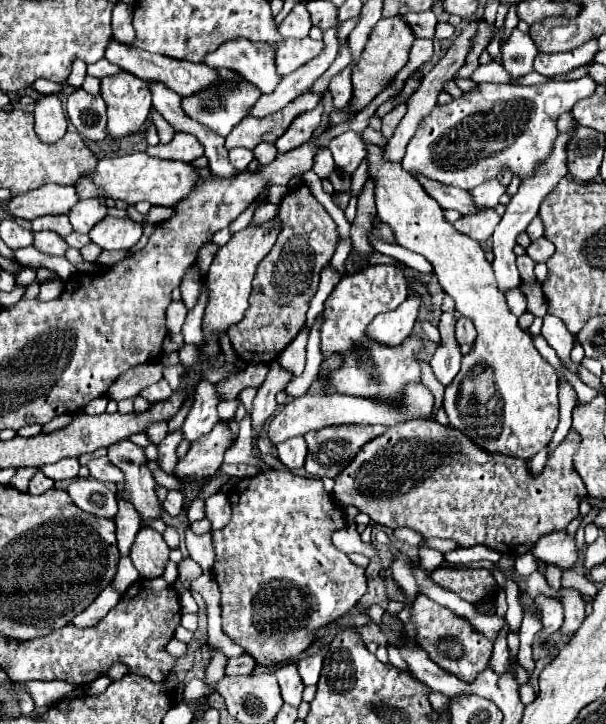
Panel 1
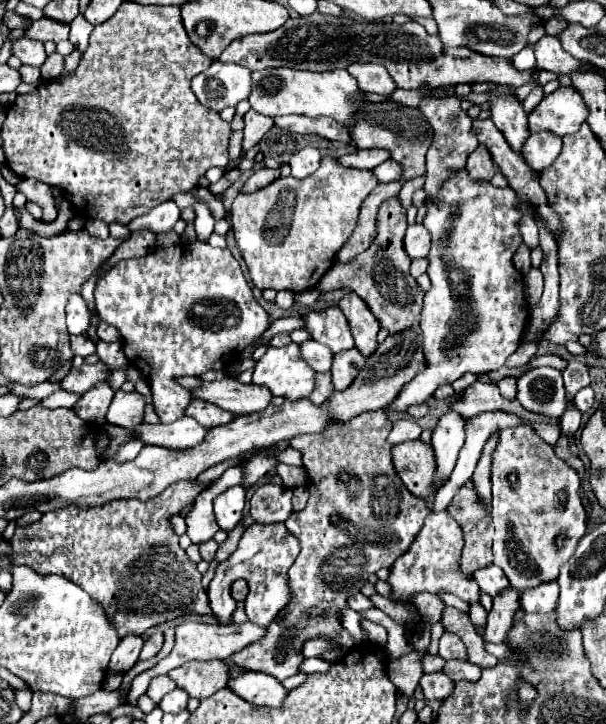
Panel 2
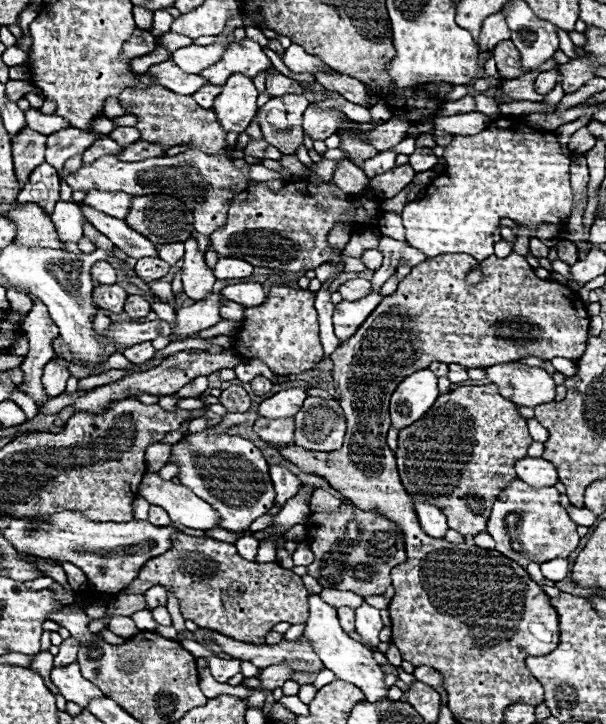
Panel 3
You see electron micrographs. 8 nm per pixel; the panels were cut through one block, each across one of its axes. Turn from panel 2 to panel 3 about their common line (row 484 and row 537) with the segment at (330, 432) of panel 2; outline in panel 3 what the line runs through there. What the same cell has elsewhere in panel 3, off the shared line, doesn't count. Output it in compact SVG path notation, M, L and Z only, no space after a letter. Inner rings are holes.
M352 502L340 504L334 512L312 512L306 522L306 538L316 556L308 566L308 574L324 588L350 590L358 596L378 596L392 584L392 568L406 562L402 530L382 514L360 510Z

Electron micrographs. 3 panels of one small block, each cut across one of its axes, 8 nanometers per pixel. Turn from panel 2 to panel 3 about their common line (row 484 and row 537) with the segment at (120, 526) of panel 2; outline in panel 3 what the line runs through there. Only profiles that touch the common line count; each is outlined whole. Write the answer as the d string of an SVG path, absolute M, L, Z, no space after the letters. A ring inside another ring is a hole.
M176 534L172 550L146 562L136 582L128 590L122 590L122 594L144 594L152 586L164 586L166 592L172 592L186 620L240 642L264 644L264 636L274 624L288 620L304 624L308 620L308 590L300 576L282 568L278 562L248 562L236 552L234 544L212 538Z

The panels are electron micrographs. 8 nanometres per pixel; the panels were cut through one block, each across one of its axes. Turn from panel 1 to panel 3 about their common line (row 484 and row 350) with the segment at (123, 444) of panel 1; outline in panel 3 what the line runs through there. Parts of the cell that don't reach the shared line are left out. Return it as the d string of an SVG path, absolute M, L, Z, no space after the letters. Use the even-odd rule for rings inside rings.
M142 342L142 344L136 344L136 346L130 346L126 348L122 354L132 362L132 364L144 364L148 362L152 356L154 356L154 348L150 342Z

